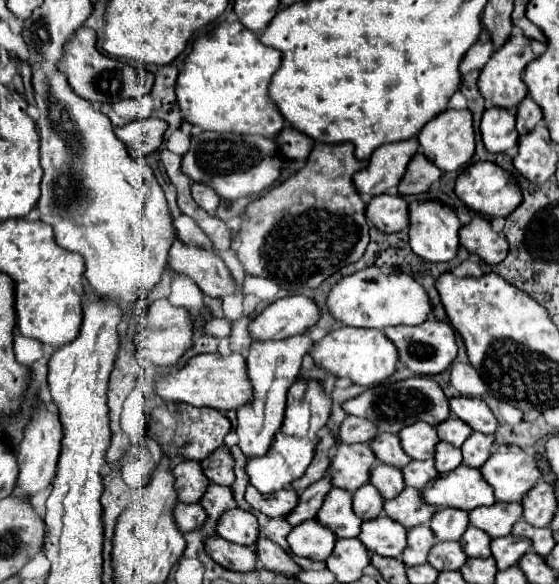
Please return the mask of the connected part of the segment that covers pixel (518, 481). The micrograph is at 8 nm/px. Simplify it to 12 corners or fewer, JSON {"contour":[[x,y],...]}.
{"contour":[[502,445],[482,465],[498,501],[522,501],[542,477],[532,455]]}

